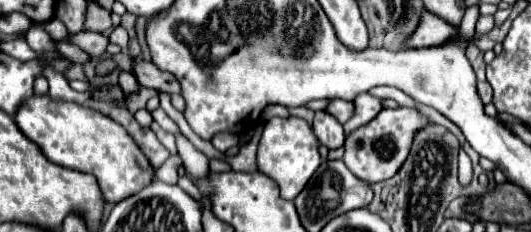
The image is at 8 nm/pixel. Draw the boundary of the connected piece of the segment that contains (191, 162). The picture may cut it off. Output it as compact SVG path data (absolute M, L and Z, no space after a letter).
M175 134L179 156L183 158L183 166L187 170L189 178L199 178L209 172L209 162L205 160L205 154L199 152L183 134Z

